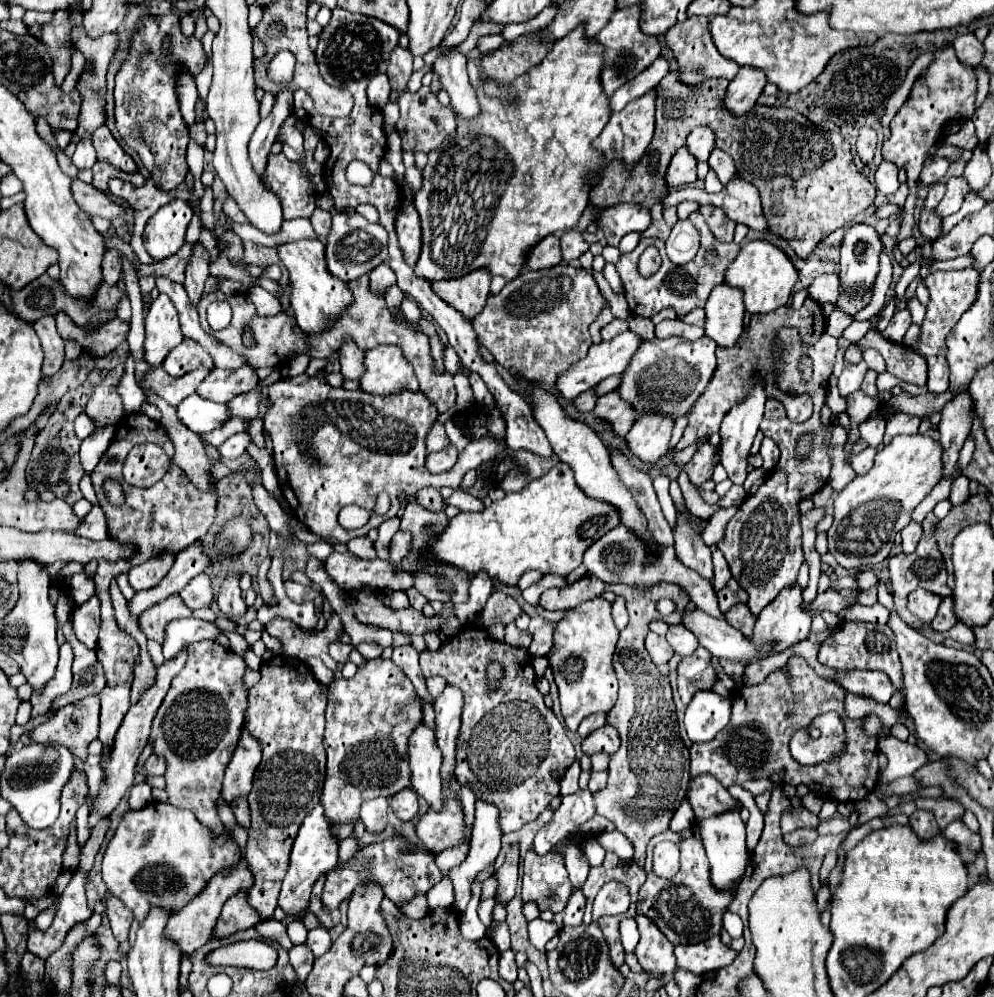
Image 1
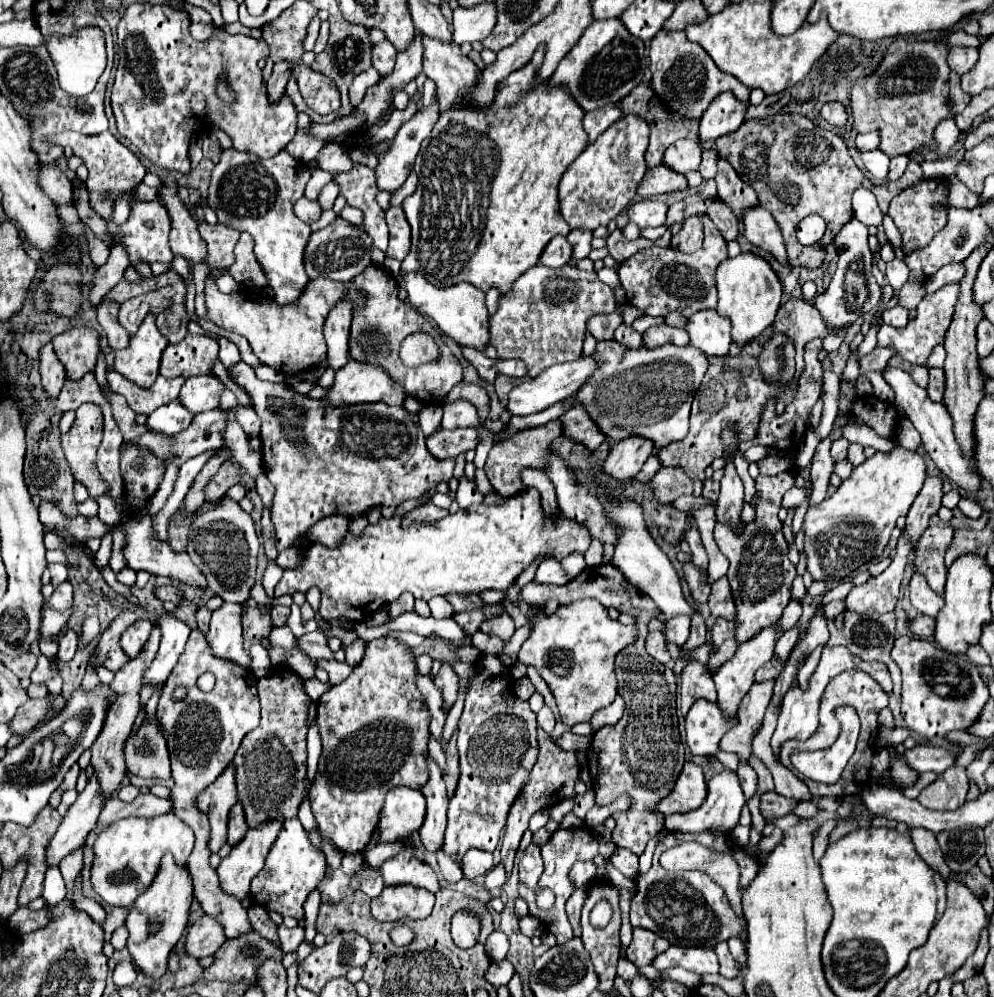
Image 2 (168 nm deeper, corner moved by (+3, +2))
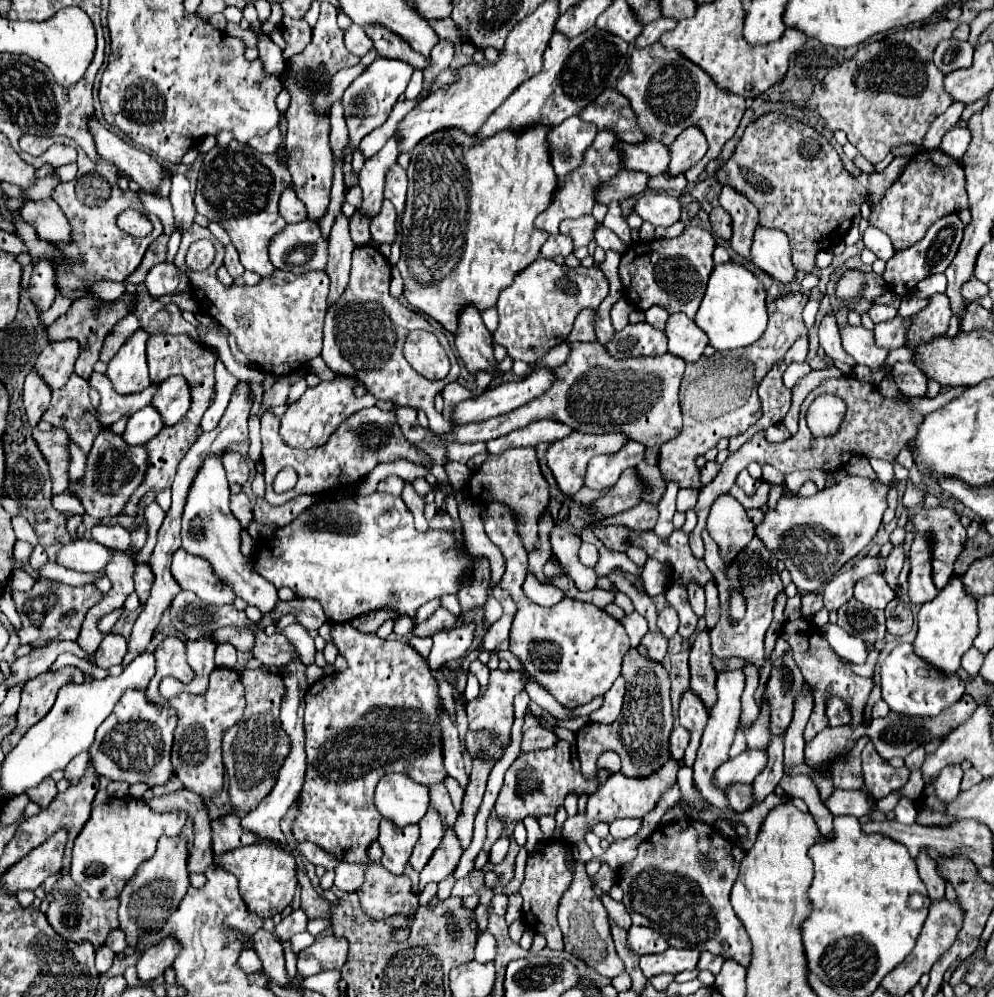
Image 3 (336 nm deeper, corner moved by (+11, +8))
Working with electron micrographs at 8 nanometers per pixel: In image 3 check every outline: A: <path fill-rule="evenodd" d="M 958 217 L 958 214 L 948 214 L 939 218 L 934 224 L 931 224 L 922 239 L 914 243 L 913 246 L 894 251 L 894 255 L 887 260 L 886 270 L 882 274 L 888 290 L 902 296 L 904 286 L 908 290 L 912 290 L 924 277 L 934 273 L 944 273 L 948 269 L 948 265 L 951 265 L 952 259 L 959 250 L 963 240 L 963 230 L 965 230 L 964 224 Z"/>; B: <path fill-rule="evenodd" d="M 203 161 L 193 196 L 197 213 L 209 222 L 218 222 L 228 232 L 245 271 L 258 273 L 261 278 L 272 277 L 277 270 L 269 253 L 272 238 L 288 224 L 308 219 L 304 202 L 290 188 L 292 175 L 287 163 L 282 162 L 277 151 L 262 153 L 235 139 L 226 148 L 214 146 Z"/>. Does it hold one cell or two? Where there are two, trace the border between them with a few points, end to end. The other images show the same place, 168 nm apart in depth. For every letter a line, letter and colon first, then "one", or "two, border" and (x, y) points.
A: one
B: two, border (289, 187), (279, 195), (278, 199), (279, 213), (288, 223)

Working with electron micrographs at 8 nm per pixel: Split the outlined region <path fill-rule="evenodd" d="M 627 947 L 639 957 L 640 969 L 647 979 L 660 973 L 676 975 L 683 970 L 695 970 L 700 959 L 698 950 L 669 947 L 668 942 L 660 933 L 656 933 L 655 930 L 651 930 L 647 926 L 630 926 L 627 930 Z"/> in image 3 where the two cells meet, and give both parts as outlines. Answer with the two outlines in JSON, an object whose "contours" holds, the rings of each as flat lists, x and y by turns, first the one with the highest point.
{"contours":[[[632,925,627,930,627,947,638,957,644,954,658,954,669,947,668,942,647,926]],[[668,947,658,954,644,954,639,957,640,969,647,979,660,973,676,975,683,970,695,970,698,967,700,952,695,949]]]}

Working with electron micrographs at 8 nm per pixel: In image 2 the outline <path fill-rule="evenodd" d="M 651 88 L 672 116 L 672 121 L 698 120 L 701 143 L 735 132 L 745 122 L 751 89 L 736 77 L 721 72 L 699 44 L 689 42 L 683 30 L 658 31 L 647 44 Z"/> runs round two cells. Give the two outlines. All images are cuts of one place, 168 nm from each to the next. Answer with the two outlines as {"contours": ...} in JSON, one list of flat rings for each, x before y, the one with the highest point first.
{"contours":[[[683,30,658,31,647,44,649,70,652,73,651,88,672,116,672,121,698,120,708,105,722,93,731,93,742,104,749,105,751,89,740,83,736,77,721,72,714,60,699,44,689,42]],[[731,93,718,95,708,105,700,119,698,137,701,143,716,140,720,136,735,132,745,122,745,114,749,105,739,102]]]}

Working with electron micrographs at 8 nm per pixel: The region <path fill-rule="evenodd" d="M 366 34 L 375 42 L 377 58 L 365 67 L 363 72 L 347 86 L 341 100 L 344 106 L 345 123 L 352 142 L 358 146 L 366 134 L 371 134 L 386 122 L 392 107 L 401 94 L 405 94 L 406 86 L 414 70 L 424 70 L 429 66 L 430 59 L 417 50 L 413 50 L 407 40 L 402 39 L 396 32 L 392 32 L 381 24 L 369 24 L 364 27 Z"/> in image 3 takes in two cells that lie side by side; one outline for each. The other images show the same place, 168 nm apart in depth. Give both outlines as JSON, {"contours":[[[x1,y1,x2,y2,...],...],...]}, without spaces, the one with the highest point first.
{"contours":[[[369,24,364,27,366,34,375,42,377,56,394,58,412,64,416,70,424,70,429,66,430,59,417,50,413,50,407,40,402,39,396,32,392,32,381,24]],[[377,56,376,60,365,67,363,72,347,86,341,100,344,106,345,123,352,142,358,146,366,134,371,134,386,122,392,107,401,94,405,94,406,86,415,68,412,64,394,58]]]}

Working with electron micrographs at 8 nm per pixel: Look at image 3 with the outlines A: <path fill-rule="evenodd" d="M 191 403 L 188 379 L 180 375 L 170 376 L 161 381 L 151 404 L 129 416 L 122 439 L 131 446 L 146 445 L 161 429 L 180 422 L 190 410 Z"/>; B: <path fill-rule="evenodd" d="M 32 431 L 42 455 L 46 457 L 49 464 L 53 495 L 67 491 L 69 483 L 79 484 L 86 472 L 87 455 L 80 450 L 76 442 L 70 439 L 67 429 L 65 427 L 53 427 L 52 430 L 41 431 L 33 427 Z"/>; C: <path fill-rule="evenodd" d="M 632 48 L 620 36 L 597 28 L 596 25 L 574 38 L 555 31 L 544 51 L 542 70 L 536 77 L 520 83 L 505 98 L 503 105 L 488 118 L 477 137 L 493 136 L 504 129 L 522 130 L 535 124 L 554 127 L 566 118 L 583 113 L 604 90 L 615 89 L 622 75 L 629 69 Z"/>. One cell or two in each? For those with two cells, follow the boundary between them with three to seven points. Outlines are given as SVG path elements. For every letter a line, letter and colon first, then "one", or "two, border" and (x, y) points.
A: two, border (150, 404), (158, 411), (165, 426)
B: two, border (71, 440), (67, 446), (69, 450), (67, 478), (70, 482)
C: one

